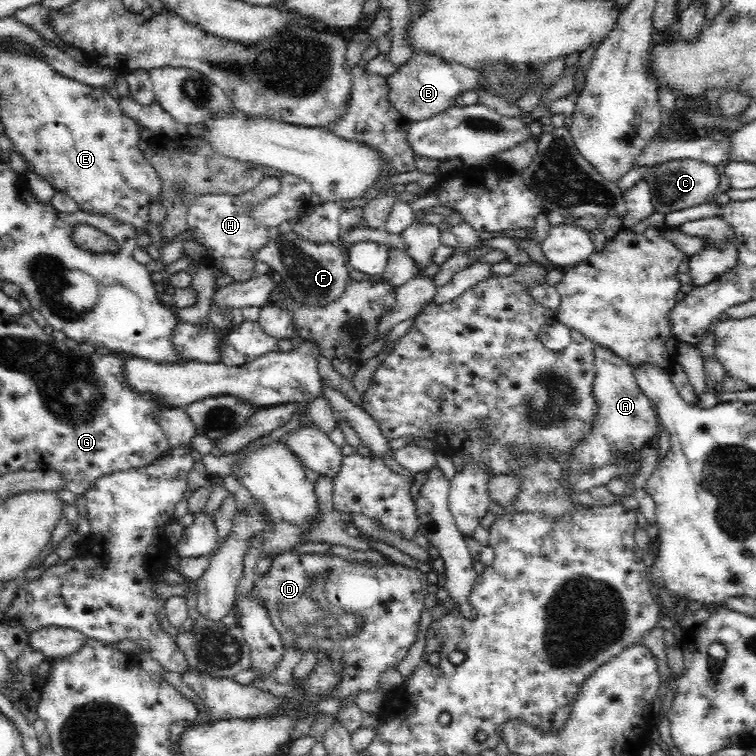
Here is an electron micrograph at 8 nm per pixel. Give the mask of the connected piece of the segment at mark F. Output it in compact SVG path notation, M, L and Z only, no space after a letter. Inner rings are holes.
M296 231L278 233L264 248L256 252L256 259L271 266L272 273L280 274L285 291L302 305L322 305L342 294L349 281L348 263L344 248L337 243L315 243L298 235Z

